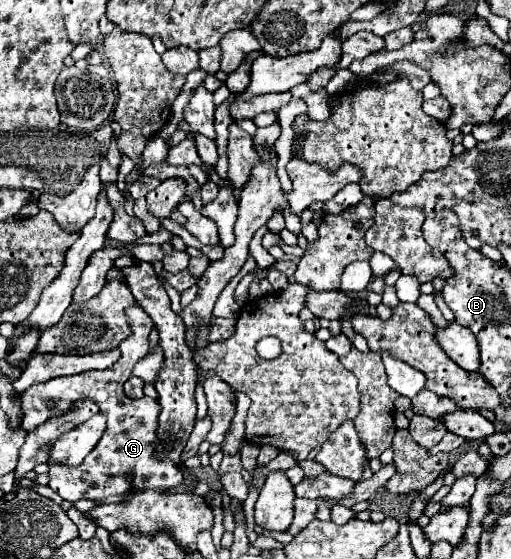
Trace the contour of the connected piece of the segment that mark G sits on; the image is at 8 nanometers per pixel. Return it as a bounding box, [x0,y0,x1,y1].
[21,306,183,502]

